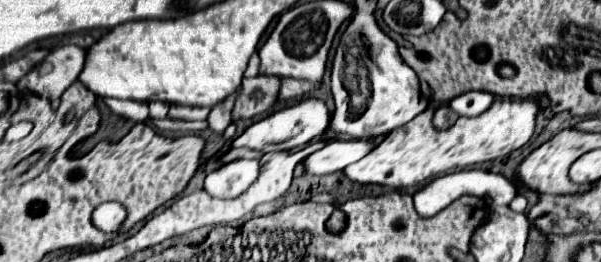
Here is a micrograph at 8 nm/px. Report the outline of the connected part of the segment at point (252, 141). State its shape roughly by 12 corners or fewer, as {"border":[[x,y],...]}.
{"border":[[307,98],[249,126],[233,146],[293,150],[323,136],[327,106]]}

